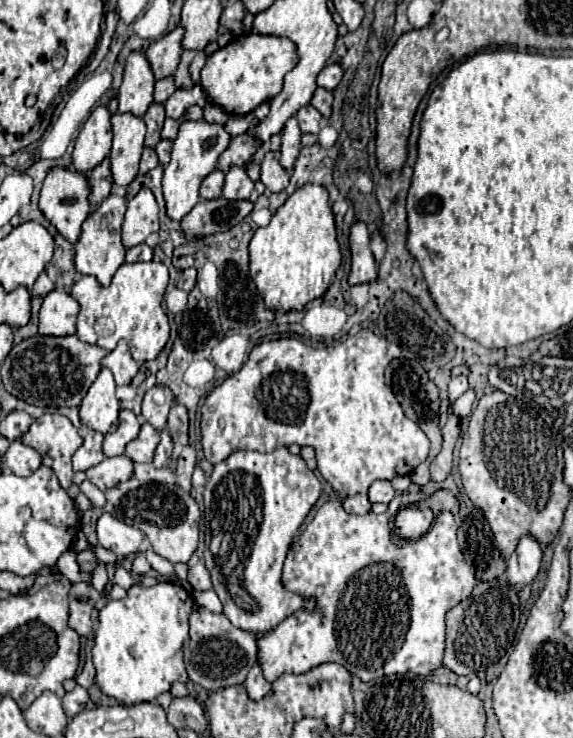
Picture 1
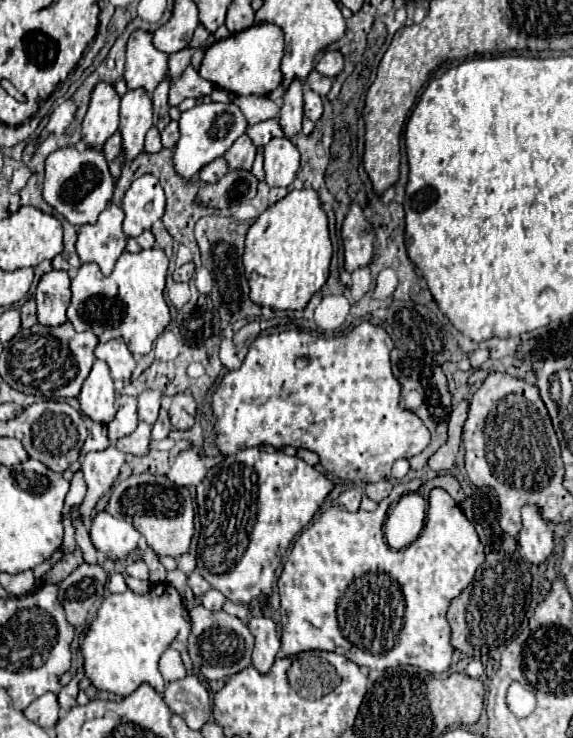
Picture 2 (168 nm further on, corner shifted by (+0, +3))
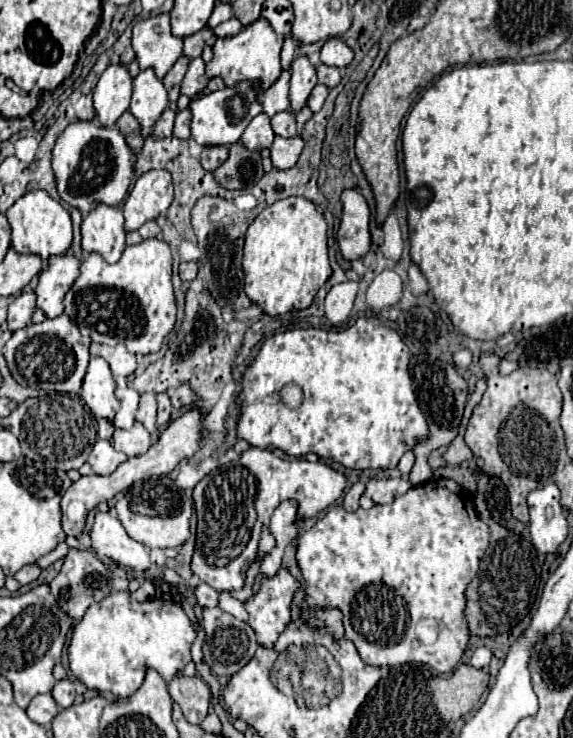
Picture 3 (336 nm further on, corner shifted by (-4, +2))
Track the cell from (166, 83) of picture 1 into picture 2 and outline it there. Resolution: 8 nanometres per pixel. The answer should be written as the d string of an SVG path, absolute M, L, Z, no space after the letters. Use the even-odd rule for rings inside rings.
M182 48L182 50L178 50L178 52L174 52L172 56L170 56L170 60L168 60L168 76L172 76L174 80L184 72L184 68L190 64L190 58L192 58L192 54L194 54L194 48Z

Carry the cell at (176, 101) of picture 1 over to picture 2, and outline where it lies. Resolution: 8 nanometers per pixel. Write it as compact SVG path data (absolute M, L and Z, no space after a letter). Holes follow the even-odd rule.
M188 66L180 78L174 80L170 88L170 106L178 106L184 98L204 98L214 90L214 86L204 80L194 66Z

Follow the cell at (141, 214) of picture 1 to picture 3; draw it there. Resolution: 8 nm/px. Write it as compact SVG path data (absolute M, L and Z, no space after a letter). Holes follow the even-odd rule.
M164 169L148 171L134 183L126 203L124 219L126 231L138 231L146 221L152 221L168 211L174 199L172 177Z

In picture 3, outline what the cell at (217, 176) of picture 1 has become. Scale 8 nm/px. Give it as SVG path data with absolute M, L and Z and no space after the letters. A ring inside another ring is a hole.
M218 147L218 149L202 149L202 167L206 171L216 171L224 161L228 159L228 147Z

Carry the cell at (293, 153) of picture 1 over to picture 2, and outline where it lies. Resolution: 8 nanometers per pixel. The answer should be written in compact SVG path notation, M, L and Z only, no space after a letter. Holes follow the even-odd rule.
M292 80L292 84L288 86L284 98L282 98L282 108L280 108L280 126L286 134L286 138L292 138L294 134L300 132L302 128L302 82L300 80Z

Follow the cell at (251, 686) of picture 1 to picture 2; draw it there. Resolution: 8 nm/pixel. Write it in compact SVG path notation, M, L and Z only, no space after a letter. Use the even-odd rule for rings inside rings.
M254 614L248 620L248 628L256 638L254 654L252 654L252 664L258 672L266 674L276 658L276 652L280 648L280 636L278 636L278 626L272 616L264 614Z

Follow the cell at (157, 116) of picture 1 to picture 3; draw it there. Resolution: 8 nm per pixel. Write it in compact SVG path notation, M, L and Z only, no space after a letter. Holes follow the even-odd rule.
M180 57L176 61L176 65L166 73L166 77L162 79L166 91L168 91L168 101L170 101L170 109L172 111L178 111L176 109L176 101L178 101L178 95L180 95L180 83L184 79L184 73L186 73L186 67L188 67L188 59L186 57Z

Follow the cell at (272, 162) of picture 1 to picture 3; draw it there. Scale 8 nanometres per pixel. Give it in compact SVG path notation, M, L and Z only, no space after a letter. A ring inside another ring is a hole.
M276 137L270 145L270 159L272 159L272 165L274 169L292 169L300 157L304 149L304 141L300 137L290 137L290 139L284 139L284 137Z

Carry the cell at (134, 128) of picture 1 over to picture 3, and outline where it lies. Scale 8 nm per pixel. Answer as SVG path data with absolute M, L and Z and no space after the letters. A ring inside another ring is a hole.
M152 69L140 71L132 85L130 113L140 123L142 137L150 137L154 123L160 119L162 111L168 107L168 95L162 81L154 75Z

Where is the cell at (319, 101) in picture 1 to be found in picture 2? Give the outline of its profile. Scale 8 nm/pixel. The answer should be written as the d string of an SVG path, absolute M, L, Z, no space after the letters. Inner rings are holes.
M312 70L310 72L310 76L308 76L308 80L306 80L306 84L314 90L314 92L318 92L322 98L330 92L330 86L332 86L332 78L328 78L328 76L322 76L320 72L316 72L316 70Z

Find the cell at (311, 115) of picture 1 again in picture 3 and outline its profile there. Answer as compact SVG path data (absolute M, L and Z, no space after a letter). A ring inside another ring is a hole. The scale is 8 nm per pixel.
M316 85L316 87L312 89L310 99L308 99L308 107L312 109L312 113L316 113L316 111L322 109L326 97L328 97L328 87L324 87L324 85Z

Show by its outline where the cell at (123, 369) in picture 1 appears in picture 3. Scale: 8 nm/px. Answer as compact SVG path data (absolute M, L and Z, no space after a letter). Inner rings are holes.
M94 345L94 355L104 357L112 369L112 375L118 377L128 377L136 371L136 355L128 353L124 345Z

